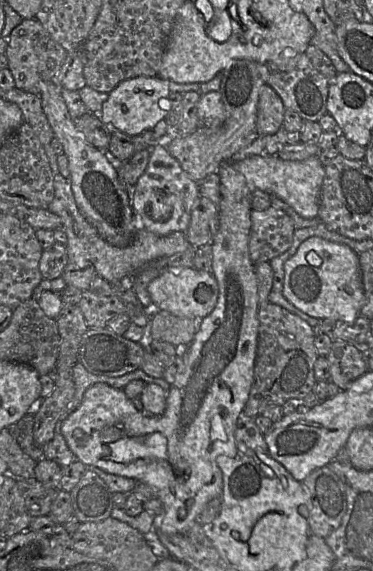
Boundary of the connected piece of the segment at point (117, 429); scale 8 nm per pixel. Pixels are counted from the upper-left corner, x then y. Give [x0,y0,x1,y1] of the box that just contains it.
[61,162,259,535]

